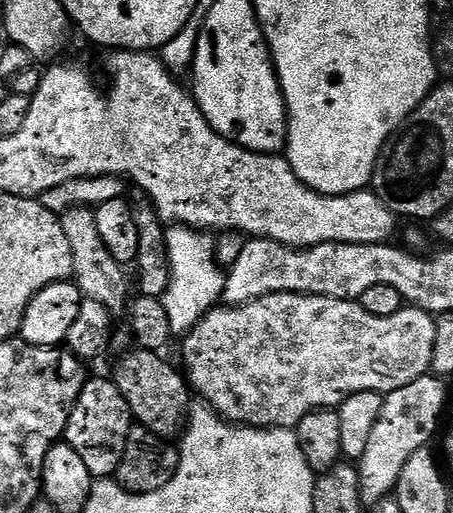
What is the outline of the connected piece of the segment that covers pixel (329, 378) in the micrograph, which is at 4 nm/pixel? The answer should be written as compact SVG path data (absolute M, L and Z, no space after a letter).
M279 292L266 294L257 300L235 306L215 306L183 337L184 364L183 371L195 395L205 404L223 416L230 424L243 424L250 428L291 428L319 408L335 409L343 400L359 392L378 392L387 394L414 382L418 378L429 375L434 358L434 334L436 321L433 313L424 312L415 306L405 306L398 314L390 314L390 318L378 318L378 314L370 314L359 302L339 300L333 296L307 296L304 292Z

